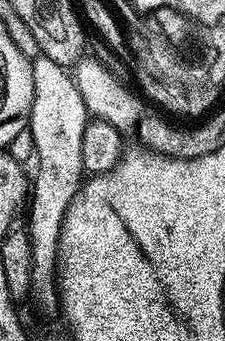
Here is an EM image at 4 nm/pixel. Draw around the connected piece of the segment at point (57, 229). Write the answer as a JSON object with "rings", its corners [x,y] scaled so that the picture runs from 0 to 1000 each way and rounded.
{"rings":[[[173,167],[142,182],[138,211],[147,308],[129,399],[173,481],[156,490],[156,513],[147,501],[147,569],[129,584],[138,625],[111,636],[111,657],[142,718],[147,877],[173,886],[200,921],[227,924],[271,900],[267,856],[253,850],[262,698],[289,625],[378,525],[360,472],[360,390],[378,390],[396,334],[302,199],[253,191],[253,179]]]}

